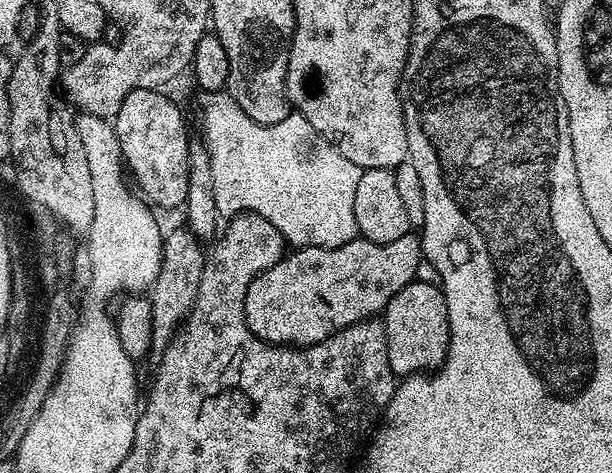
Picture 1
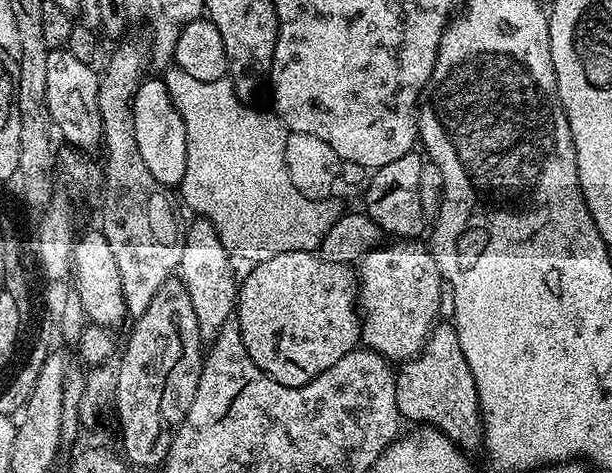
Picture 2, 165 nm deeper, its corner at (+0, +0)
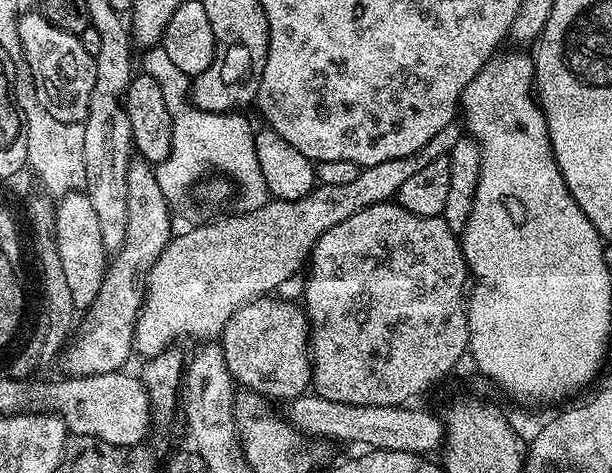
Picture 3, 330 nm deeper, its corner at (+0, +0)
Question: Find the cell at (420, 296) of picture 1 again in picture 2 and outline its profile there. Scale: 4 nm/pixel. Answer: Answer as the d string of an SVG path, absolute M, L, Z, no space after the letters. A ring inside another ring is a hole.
M437 323L424 349L399 365L396 372L396 401L405 421L417 420L417 425L437 428L461 450L481 447L478 390L474 386L474 374L470 374L470 362L466 362L466 354L462 354L462 342L458 342L458 334L451 323Z

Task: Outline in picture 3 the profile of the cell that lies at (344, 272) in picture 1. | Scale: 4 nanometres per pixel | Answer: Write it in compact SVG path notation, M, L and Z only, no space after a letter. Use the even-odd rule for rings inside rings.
M262 296L232 315L218 342L226 354L226 366L230 366L233 381L241 389L272 402L291 402L309 391L312 383L310 325L308 313L299 303Z

